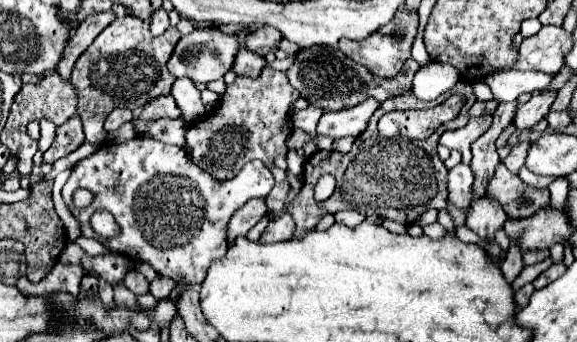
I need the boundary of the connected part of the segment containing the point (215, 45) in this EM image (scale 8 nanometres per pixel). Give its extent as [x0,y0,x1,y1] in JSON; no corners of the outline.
[168,26,238,82]

